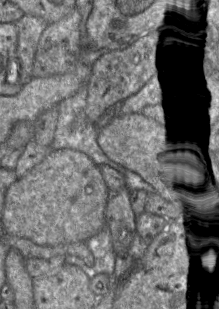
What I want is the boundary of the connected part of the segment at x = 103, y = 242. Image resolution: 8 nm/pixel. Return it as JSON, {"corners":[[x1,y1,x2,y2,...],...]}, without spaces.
{"corners":[[105,226,97,235,87,240,86,243,93,255,93,265,88,266,81,258,72,255,65,256,65,264,79,267,90,280,98,274,107,274,113,277,117,255,113,248,108,227]]}

